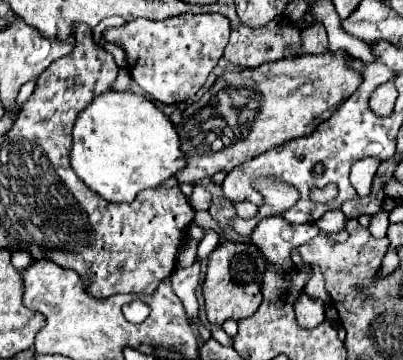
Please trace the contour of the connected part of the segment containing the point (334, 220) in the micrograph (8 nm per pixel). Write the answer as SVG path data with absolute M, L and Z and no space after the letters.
M332 210L332 212L326 212L316 224L322 232L334 234L345 228L346 218L341 210Z

